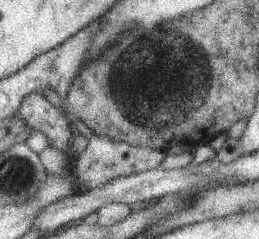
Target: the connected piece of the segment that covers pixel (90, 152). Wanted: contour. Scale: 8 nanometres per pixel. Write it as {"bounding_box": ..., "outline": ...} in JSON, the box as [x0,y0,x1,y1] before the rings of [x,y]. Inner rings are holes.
{"bounding_box":[71,135,166,191],"outline":[[[93,135],[88,139],[87,146],[80,152],[71,170],[75,177],[75,184],[79,190],[88,191],[104,185],[117,177],[150,171],[160,166],[165,158],[166,151],[148,149],[145,147],[132,147],[127,143],[120,143]]]}

